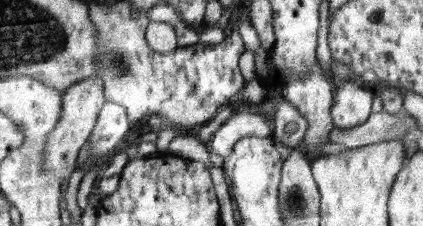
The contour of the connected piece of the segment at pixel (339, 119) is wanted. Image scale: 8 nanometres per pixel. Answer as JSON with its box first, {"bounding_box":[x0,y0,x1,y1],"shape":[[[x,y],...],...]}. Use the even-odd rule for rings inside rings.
{"bounding_box":[332,81,373,129],"shape":[[[360,81],[336,83],[336,97],[332,106],[334,123],[340,129],[363,125],[373,112],[373,91]]]}

